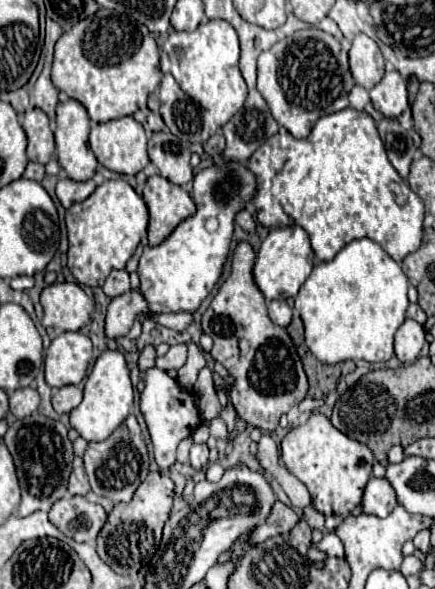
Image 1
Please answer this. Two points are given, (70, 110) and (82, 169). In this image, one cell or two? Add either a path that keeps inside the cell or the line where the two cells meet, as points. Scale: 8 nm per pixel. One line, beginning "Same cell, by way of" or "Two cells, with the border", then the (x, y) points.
Same cell, by way of (80, 123)

